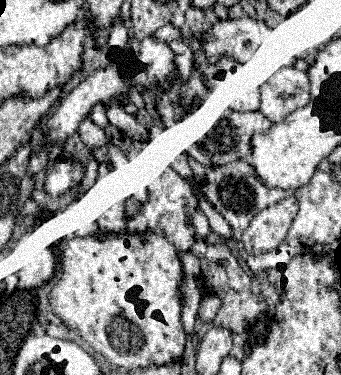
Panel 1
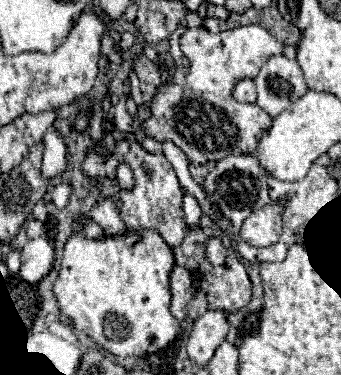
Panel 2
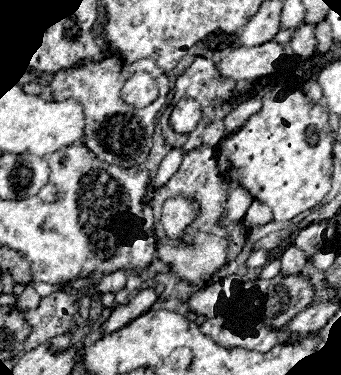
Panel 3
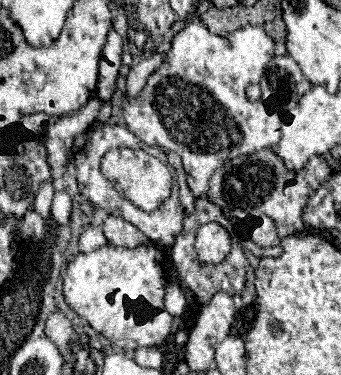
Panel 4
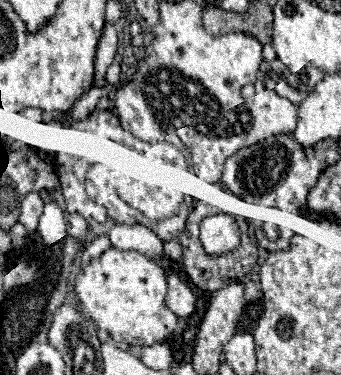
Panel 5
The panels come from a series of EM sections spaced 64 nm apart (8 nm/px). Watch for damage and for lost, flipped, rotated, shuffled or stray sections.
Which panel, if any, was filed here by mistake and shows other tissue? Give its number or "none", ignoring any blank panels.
none

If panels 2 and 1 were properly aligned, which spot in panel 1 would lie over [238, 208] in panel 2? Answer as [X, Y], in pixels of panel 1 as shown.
[243, 214]

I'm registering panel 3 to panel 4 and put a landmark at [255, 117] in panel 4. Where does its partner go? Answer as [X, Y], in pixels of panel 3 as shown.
[61, 173]

